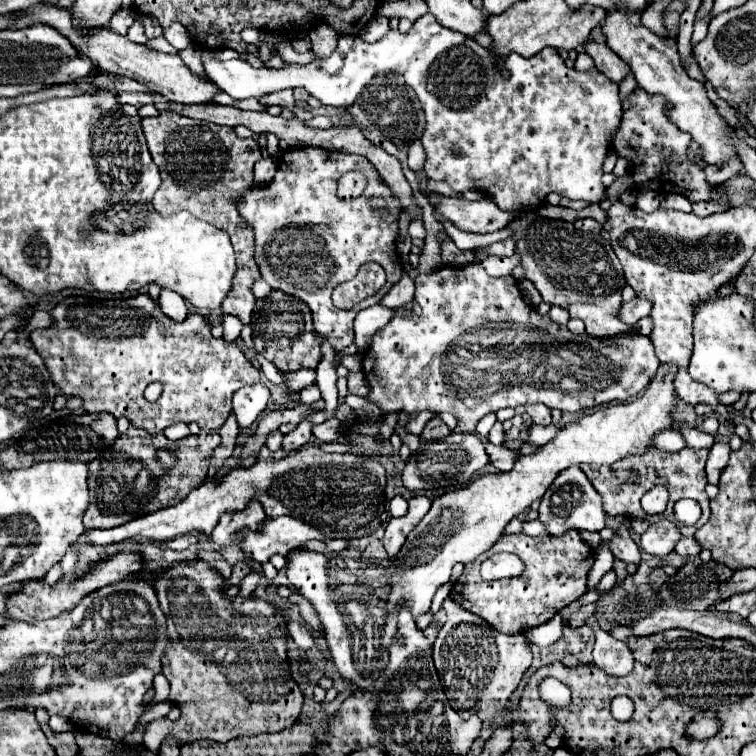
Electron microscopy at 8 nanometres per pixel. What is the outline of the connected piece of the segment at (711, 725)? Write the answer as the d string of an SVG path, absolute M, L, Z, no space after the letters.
M700 714L690 724L690 736L698 738L698 740L714 736L718 730L720 730L720 722L710 714Z

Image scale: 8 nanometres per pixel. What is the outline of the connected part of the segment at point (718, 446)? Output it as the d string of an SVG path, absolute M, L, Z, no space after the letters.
M716 442L714 444L714 450L710 452L708 462L706 462L706 476L710 484L718 484L720 474L728 464L730 453L731 448L728 443Z

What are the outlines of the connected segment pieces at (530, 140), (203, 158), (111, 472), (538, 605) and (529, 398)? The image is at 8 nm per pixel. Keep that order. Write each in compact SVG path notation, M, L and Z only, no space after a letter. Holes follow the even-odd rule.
M424 14L414 22L408 34L398 34L398 30L390 30L382 40L374 44L368 44L358 36L340 36L338 48L332 52L330 58L310 62L306 66L286 64L278 70L252 68L240 58L216 58L216 50L202 52L202 64L206 76L236 100L244 100L250 96L260 98L276 90L302 86L322 104L338 108L352 106L356 96L370 84L374 76L382 72L400 74L404 76L406 84L412 84L426 114L426 128L420 142L426 152L424 170L432 180L446 182L456 194L464 194L468 190L484 192L492 202L498 204L500 210L506 212L538 208L538 202L542 204L546 196L553 191L570 200L600 202L600 207L605 211L612 205L609 199L604 200L606 186L602 184L602 162L612 146L614 132L618 130L622 118L618 86L596 70L578 72L574 68L566 68L556 48L544 48L530 58L524 58L516 52L510 52L508 56L500 58L488 48L482 48L474 38L444 28L436 22L432 14ZM504 70L508 72L508 76L502 74ZM454 148L458 148L460 152L454 154ZM548 175L560 175L560 182L551 180Z
M160 112L160 116L156 118L144 118L142 128L152 160L162 176L162 184L152 200L154 208L162 216L188 210L196 218L228 232L236 252L238 270L232 280L232 290L222 304L222 310L238 316L242 324L248 324L256 306L252 284L260 278L260 272L254 262L254 232L238 214L236 198L242 196L240 192L248 192L252 186L254 164L262 158L258 142L252 138L242 140L234 136L234 128L230 126L194 120L178 112Z
M130 426L126 434L122 434L108 450L102 452L96 460L88 464L88 488L90 488L90 508L84 516L86 528L114 528L124 522L130 522L134 518L152 514L166 506L176 506L180 500L184 500L194 488L198 488L206 480L206 466L204 458L212 454L212 450L220 444L218 432L206 432L202 430L196 436L186 436L182 440L168 440L164 434L150 434L142 428Z
M576 530L564 532L562 536L546 536L546 538L530 538L526 534L504 534L502 538L498 538L498 542L486 550L482 556L478 556L478 560L464 564L464 572L460 576L458 582L454 582L450 598L460 604L462 608L466 608L468 612L484 618L490 626L494 626L498 632L504 634L522 634L528 632L534 626L540 626L544 622L548 622L554 614L558 614L564 606L568 606L570 602L574 602L576 598L580 598L586 592L586 576L590 572L594 564L594 550L578 536ZM498 552L512 552L516 554L522 562L524 562L524 572L516 578L506 578L506 580L484 580L480 576L480 564Z
M468 264L464 268L440 268L434 270L430 274L418 274L414 279L415 293L414 300L422 308L420 316L416 316L414 312L410 316L400 316L394 314L392 320L380 328L374 338L372 338L372 346L368 348L368 352L364 354L364 362L362 362L362 372L366 376L366 384L368 384L368 396L366 400L374 402L380 410L382 416L392 414L392 412L422 412L422 410L432 410L432 412L450 412L458 418L458 426L462 432L474 432L476 424L490 412L498 412L500 408L516 408L520 404L528 404L528 402L542 402L548 408L558 408L562 412L580 412L598 404L608 404L608 402L626 402L628 398L638 396L642 390L646 390L646 386L652 382L652 378L656 376L656 370L660 366L660 360L656 358L654 346L650 342L648 336L640 334L640 332L632 332L632 334L618 334L612 338L592 338L588 334L572 334L570 330L566 330L566 326L560 326L556 322L550 320L550 316L540 316L530 304L524 302L522 294L520 294L520 284L514 276L502 276L502 278L492 278L486 274L486 270L480 264Z

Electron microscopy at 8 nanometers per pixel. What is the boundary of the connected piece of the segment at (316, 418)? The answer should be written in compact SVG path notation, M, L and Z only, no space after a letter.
M322 411L308 416L308 418L304 418L304 420L300 420L300 422L296 424L296 428L294 428L290 434L284 436L284 444L282 444L282 446L284 446L286 450L296 450L296 448L304 446L312 437L312 426L323 423L326 420L326 415Z

